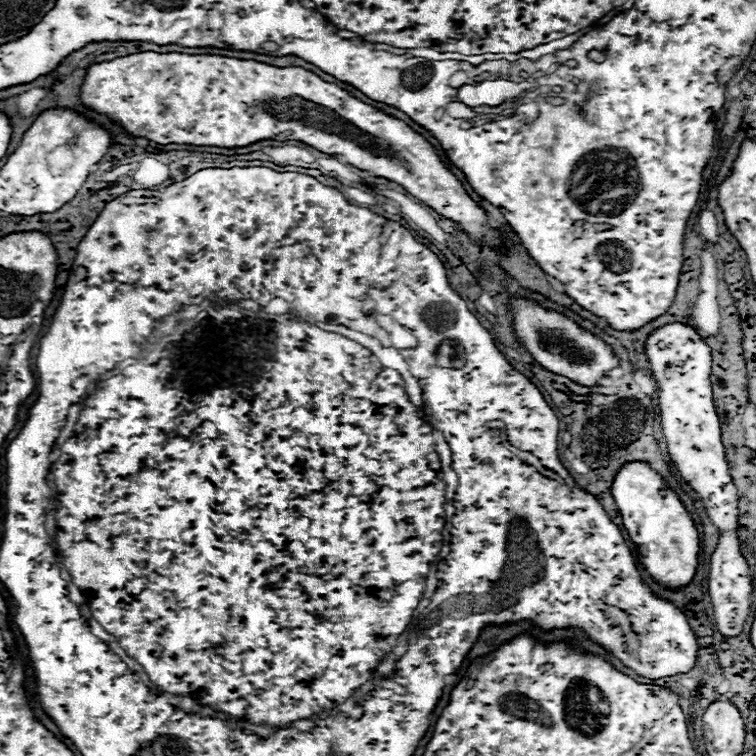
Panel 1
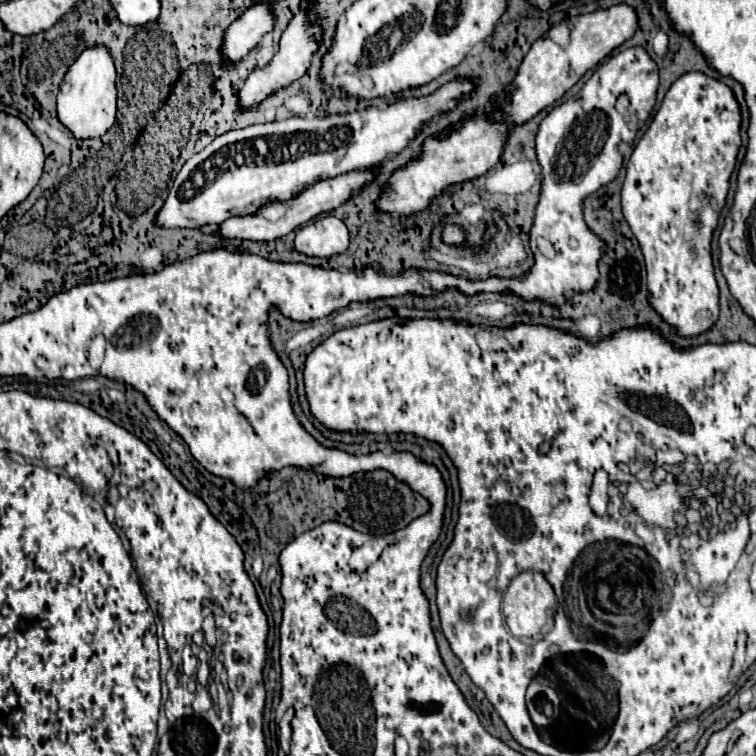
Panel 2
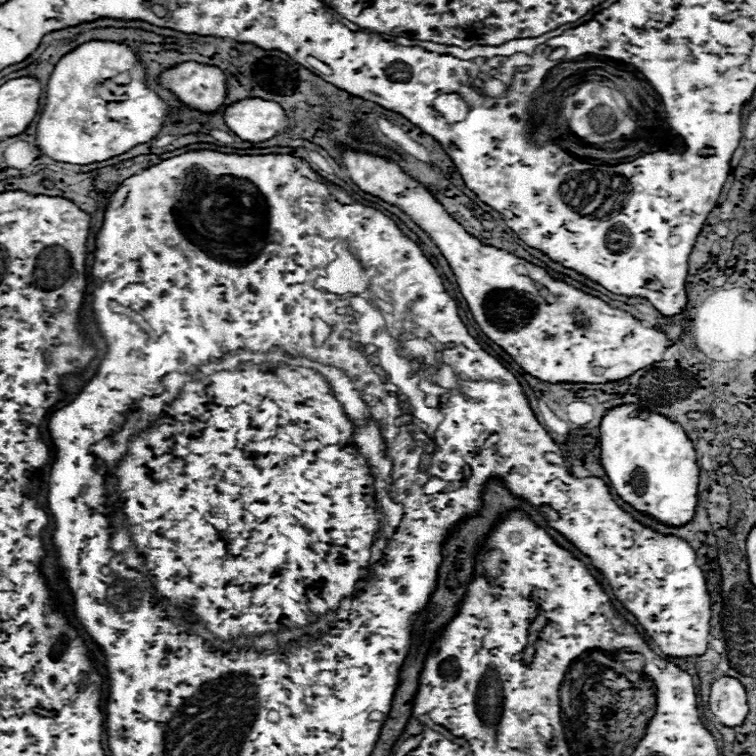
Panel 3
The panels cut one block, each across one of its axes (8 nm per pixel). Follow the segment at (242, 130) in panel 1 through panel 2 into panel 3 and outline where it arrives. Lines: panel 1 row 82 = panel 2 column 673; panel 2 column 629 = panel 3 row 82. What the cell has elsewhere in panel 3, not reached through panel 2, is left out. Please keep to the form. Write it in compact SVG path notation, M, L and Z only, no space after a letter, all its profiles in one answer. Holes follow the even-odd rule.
M184 62L160 76L164 88L172 90L186 106L200 112L214 112L224 104L224 74L214 66Z

